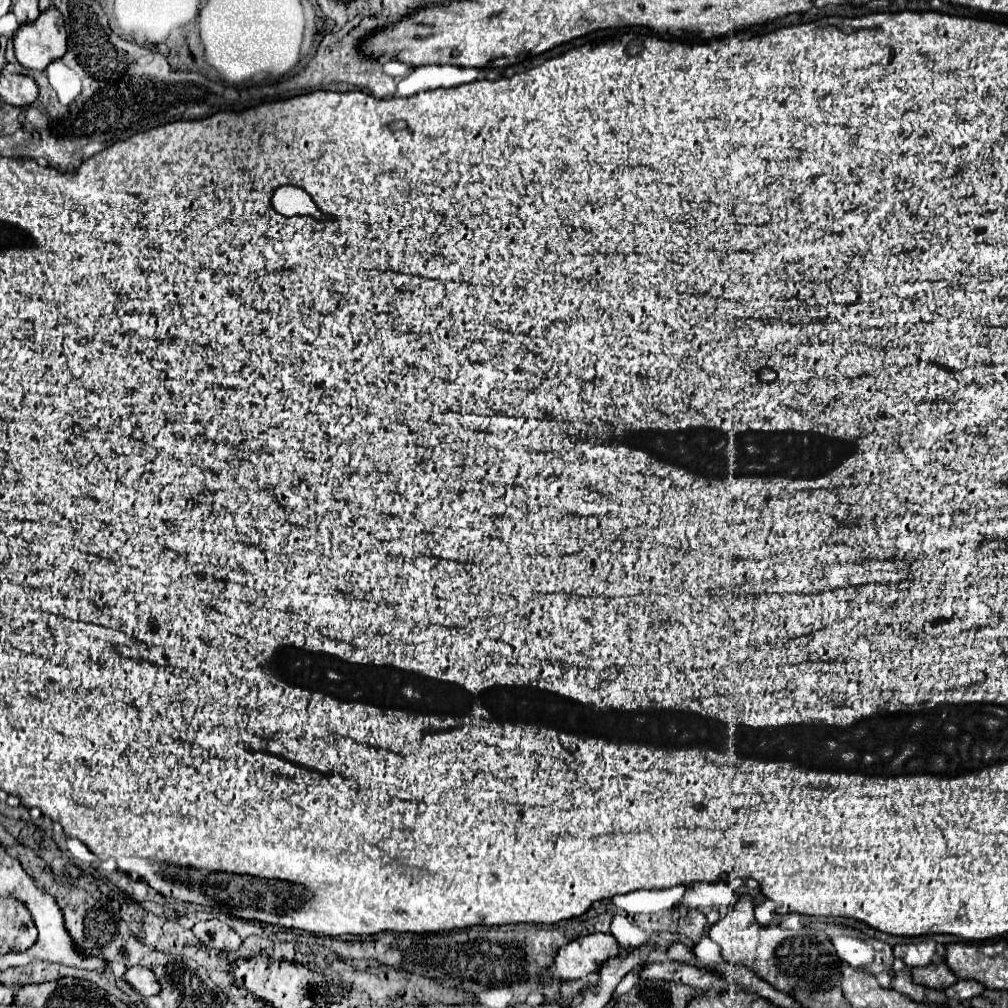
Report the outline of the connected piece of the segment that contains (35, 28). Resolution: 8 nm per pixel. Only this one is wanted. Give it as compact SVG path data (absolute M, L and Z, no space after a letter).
M49 6L49 10L43 10L37 20L17 28L13 44L19 64L33 70L45 70L51 60L61 58L67 50L61 12L55 6Z

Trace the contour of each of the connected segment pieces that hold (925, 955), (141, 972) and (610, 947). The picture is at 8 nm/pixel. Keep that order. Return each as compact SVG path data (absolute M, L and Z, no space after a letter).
M915 938L905 944L893 946L895 958L901 958L905 966L927 966L935 954L935 942L931 938Z
M133 966L133 968L127 970L125 980L127 980L127 984L133 986L133 990L137 990L137 994L155 996L159 992L159 984L155 980L155 974L149 968Z
M589 934L589 936L581 936L569 944L565 944L553 964L549 966L549 970L543 970L539 976L547 976L549 980L577 980L577 978L583 978L591 972L597 972L601 968L601 962L605 962L607 958L611 956L617 956L617 942L611 934Z

